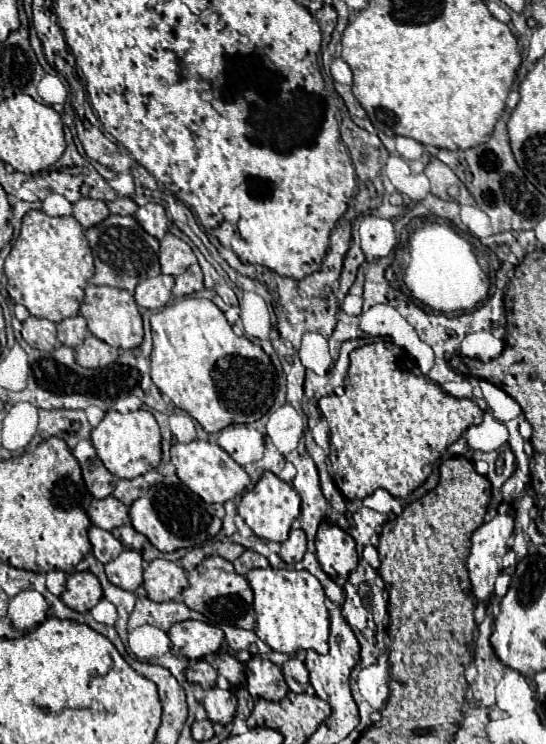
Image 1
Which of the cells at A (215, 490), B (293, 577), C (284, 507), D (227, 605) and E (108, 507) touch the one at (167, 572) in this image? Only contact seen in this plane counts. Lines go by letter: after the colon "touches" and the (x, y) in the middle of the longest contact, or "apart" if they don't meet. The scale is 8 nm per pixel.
A: apart
B: apart
C: apart
D: touches (187, 586)
E: apart

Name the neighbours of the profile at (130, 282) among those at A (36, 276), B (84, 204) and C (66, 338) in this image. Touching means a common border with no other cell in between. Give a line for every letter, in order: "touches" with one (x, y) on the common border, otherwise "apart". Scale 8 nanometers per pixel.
A: touches (92, 255)
B: touches (98, 223)
C: apart

